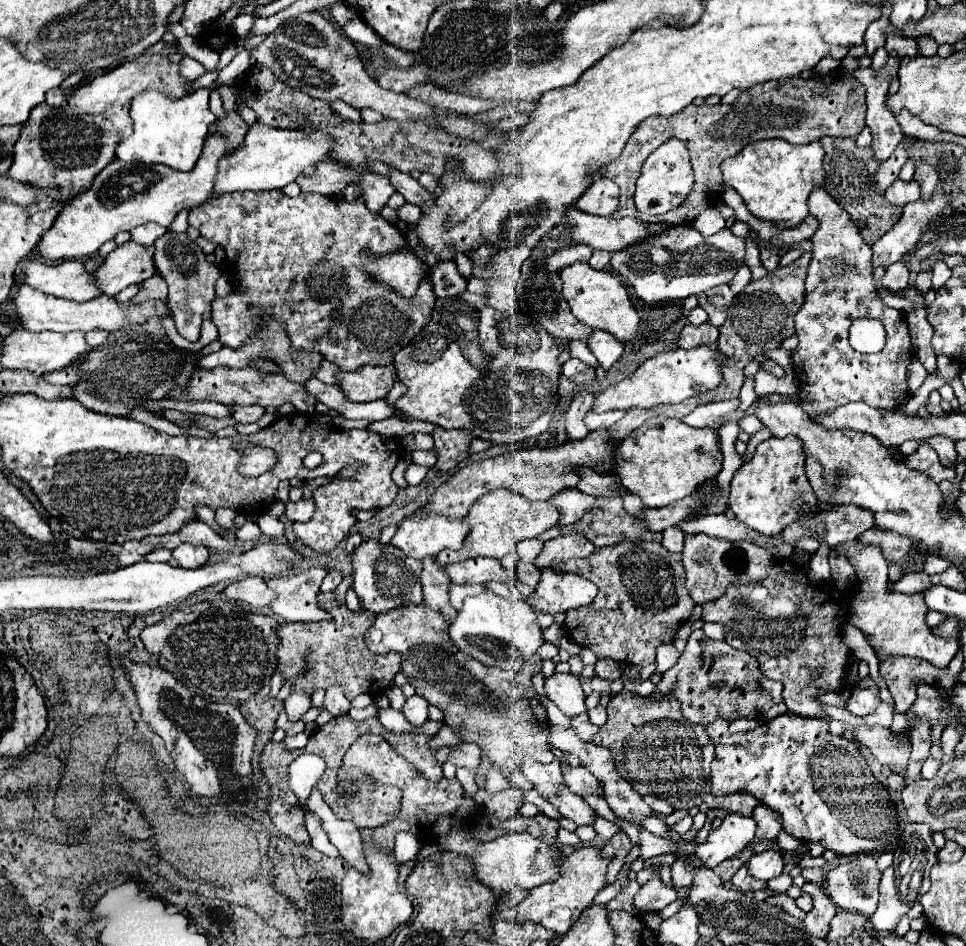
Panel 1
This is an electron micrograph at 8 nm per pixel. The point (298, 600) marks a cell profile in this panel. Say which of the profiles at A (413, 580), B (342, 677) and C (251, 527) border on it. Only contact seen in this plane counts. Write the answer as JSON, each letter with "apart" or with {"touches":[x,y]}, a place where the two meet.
{"A":"apart","B":{"touches":[315,620]},"C":"apart"}

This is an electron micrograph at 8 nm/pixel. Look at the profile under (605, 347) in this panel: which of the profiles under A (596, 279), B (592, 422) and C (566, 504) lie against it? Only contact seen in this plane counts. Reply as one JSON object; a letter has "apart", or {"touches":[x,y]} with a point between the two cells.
{"A":{"touches":[613,335]},"B":"apart","C":"apart"}

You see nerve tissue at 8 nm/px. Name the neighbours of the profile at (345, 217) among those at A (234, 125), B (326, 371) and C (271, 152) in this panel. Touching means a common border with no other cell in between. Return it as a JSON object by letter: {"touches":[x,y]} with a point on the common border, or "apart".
{"A":"apart","B":{"touches":[334,363]},"C":{"touches":[246,190]}}

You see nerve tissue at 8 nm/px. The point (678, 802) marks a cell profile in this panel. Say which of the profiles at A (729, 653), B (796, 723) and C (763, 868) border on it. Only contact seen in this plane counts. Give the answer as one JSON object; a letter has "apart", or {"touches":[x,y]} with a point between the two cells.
{"A":{"touches":[679,707]},"B":{"touches":[730,793]},"C":"apart"}

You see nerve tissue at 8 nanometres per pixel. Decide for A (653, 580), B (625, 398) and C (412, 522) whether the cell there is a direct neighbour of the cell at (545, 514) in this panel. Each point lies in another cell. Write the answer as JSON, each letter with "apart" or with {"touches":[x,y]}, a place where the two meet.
{"A":"apart","B":"apart","C":{"touches":[462,543]}}

